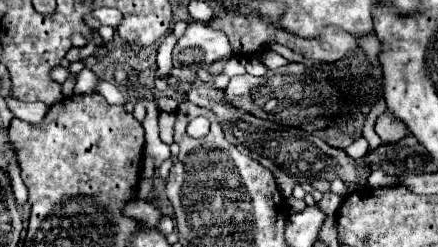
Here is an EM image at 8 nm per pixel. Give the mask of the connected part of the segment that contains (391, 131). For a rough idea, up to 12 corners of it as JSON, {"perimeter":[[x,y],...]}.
{"perimeter":[[394,114],[378,116],[376,134],[382,144],[404,138],[408,126]]}

